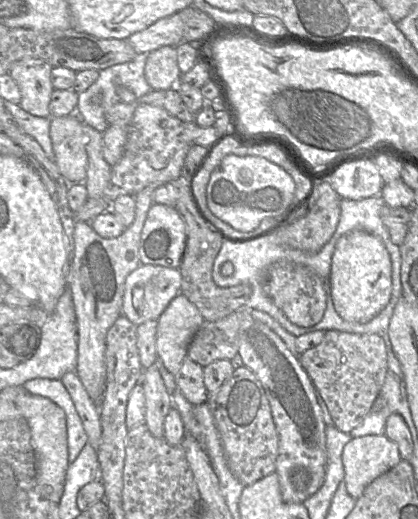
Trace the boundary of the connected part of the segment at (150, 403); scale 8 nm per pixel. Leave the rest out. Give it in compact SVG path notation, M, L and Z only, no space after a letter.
M157 361L143 370L141 385L146 399L145 423L153 436L164 438L164 422L173 407L173 401L171 394L165 388Z

